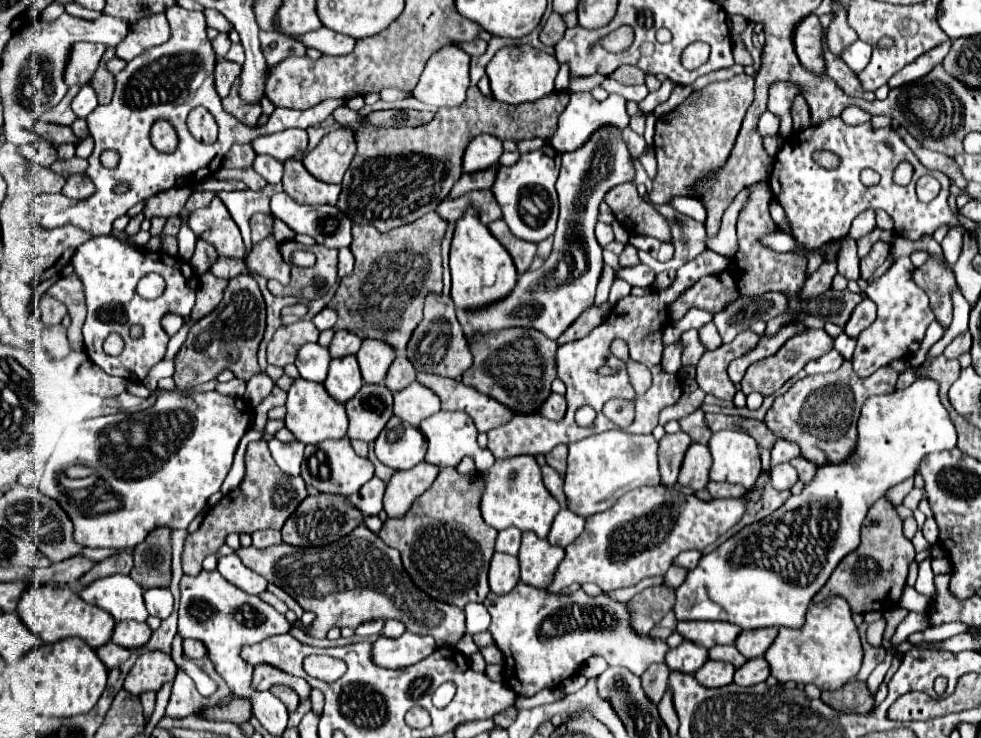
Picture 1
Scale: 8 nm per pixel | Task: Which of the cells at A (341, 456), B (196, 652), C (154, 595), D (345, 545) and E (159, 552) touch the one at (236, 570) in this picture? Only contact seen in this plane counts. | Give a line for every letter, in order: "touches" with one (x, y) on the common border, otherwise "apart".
A: apart
B: apart
C: apart
D: touches (251, 568)
E: apart

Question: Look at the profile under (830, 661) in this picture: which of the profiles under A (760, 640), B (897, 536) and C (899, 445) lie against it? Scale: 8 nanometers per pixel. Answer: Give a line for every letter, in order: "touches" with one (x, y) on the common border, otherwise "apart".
A: touches (772, 642)
B: touches (836, 596)
C: touches (804, 621)

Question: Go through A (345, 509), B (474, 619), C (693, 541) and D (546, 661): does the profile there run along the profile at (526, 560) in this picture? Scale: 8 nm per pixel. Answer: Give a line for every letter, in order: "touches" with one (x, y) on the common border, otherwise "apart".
A: apart
B: apart
C: touches (556, 568)
D: touches (531, 586)

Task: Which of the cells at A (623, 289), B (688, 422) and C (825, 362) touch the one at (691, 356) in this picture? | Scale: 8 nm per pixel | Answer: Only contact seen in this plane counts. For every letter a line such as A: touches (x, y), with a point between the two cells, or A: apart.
A: apart
B: apart
C: apart

